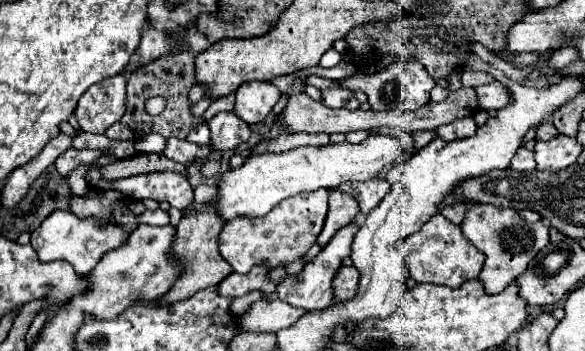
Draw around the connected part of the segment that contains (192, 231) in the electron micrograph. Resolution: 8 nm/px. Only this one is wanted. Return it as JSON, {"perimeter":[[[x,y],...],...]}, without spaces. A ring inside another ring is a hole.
{"perimeter":[[[208,201],[200,209],[186,209],[178,227],[176,227],[176,243],[174,243],[174,253],[186,263],[184,273],[176,281],[176,285],[160,299],[162,303],[172,303],[172,301],[182,301],[186,297],[192,297],[198,289],[204,289],[208,285],[218,285],[226,275],[232,273],[232,267],[224,257],[218,253],[218,237],[224,229],[224,219],[218,213],[216,203]]]}

